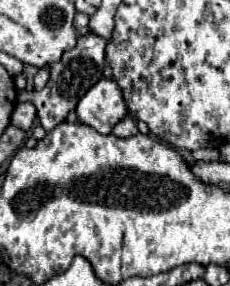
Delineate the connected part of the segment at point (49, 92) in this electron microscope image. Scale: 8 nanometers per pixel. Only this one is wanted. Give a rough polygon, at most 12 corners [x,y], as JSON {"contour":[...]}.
{"contour":[[85,32],[41,92],[29,94],[51,132],[103,78],[103,36]]}

